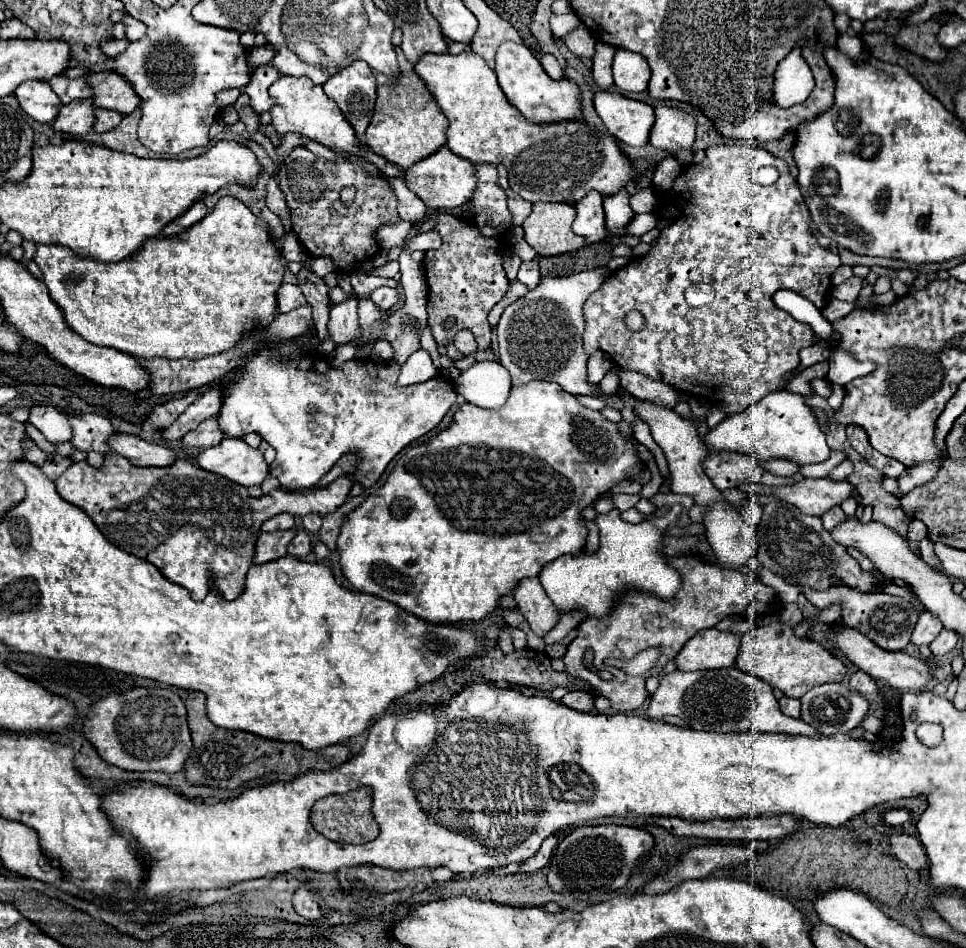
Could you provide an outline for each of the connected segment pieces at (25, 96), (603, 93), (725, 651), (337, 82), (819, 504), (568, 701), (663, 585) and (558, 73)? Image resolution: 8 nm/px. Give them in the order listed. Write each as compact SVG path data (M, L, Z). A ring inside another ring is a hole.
M23 82L15 92L15 98L19 100L19 106L37 122L51 124L61 108L61 102L57 100L57 94L51 92L49 82Z
M597 90L593 94L593 104L611 136L627 146L645 146L649 142L649 130L655 120L655 112L649 104L611 90Z
M707 628L697 632L685 642L681 652L675 656L677 670L709 670L709 668L731 668L739 654L739 636L731 632L719 632Z
M357 60L331 76L323 88L325 94L337 102L347 122L355 128L355 134L363 136L377 98L377 82L371 68L363 60Z
M803 478L795 486L781 486L781 488L757 488L757 494L777 496L803 514L821 516L833 506L841 506L843 500L857 494L855 486L849 482L833 482L829 478Z
M573 690L573 692L567 692L563 698L561 698L561 704L565 704L567 708L573 708L573 710L579 710L579 712L589 712L589 714L595 714L595 696L585 692L585 690Z
M673 504L667 514L657 520L645 520L641 524L627 524L619 518L619 510L609 514L599 514L595 524L601 532L601 546L595 554L581 552L579 556L559 556L557 560L543 566L543 588L553 600L559 612L569 612L575 608L585 610L587 616L607 616L613 608L617 596L625 588L647 590L659 598L673 598L679 590L679 574L665 562L661 554L663 530L677 524L681 512L679 504Z
M543 54L543 56L541 56L541 66L543 66L545 72L551 76L551 80L561 80L561 78L563 78L563 70L561 70L561 66L559 66L559 62L557 62L555 56Z

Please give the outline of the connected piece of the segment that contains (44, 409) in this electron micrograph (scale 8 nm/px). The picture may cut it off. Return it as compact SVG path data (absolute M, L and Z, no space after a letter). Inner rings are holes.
M33 406L31 408L31 416L29 422L51 442L51 444L59 444L59 442L69 442L71 440L71 424L67 414L59 412L53 406Z

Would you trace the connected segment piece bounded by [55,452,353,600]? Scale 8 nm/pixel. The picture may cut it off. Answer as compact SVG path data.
M111 452L105 456L105 466L101 470L89 466L87 462L73 462L55 482L57 492L77 508L85 510L85 514L97 524L97 528L107 536L111 544L123 548L125 552L139 556L153 566L171 582L187 588L195 600L203 600L207 596L209 576L217 580L225 600L235 600L245 590L245 576L255 556L255 538L259 536L259 528L265 520L281 513L303 517L305 514L331 514L335 512L349 496L353 486L351 476L341 476L329 488L323 490L301 490L287 492L277 488L267 496L251 498L247 496L247 488L225 480L217 474L209 474L189 460L177 460L177 464L169 468L139 468L133 466L125 456Z

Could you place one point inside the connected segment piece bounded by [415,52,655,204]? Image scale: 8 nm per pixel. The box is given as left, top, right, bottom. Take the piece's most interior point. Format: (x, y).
(563, 161)

